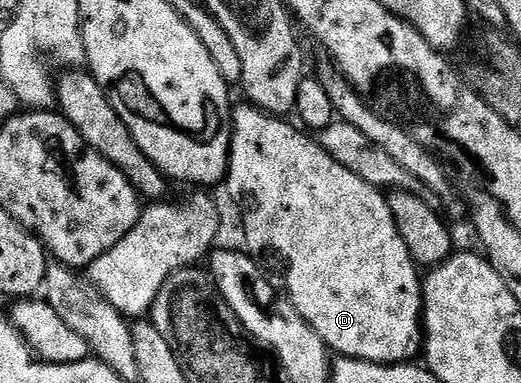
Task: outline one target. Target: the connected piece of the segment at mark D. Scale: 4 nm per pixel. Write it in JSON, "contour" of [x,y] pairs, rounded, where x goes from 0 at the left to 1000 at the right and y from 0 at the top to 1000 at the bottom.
{"contour":[[[480,274],[464,277],[466,279],[453,277],[443,295],[443,407],[436,413],[436,462],[432,470],[432,491],[436,488],[438,504],[443,507],[445,525],[451,527],[453,546],[459,548],[459,572],[466,580],[468,608],[482,624],[520,624],[522,640],[528,642],[547,674],[551,674],[553,762],[549,760],[549,768],[555,773],[559,799],[566,802],[574,825],[578,825],[578,830],[582,830],[585,841],[591,843],[591,849],[597,851],[597,856],[603,859],[605,867],[622,885],[622,890],[628,893],[630,909],[633,909],[645,930],[660,937],[691,937],[702,948],[739,948],[745,953],[752,948],[791,945],[791,940],[798,935],[795,927],[800,924],[802,916],[806,924],[808,909],[816,896],[816,877],[812,869],[812,742],[808,736],[806,700],[800,695],[797,674],[785,661],[785,650],[777,640],[777,629],[762,598],[758,569],[743,533],[743,509],[737,507],[729,491],[708,483],[701,473],[693,473],[693,462],[683,462],[679,452],[670,452],[670,441],[662,441],[662,431],[647,431],[647,420],[639,420],[639,410],[631,410],[631,399],[624,399],[624,389],[612,381],[610,371],[607,371],[595,350],[583,347],[572,329],[566,329],[568,334],[557,332],[557,326],[551,324],[553,313],[549,308],[516,300],[511,290],[499,290],[495,279]]]}

